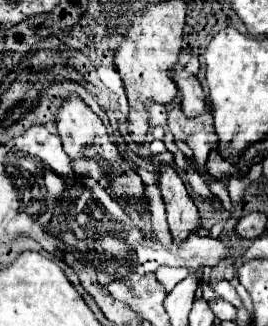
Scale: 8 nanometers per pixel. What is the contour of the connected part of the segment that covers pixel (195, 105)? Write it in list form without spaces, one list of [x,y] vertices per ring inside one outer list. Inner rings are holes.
[[[177,73],[173,77],[175,77],[175,83],[179,87],[183,113],[189,119],[205,113],[207,111],[207,97],[205,97],[205,93],[203,93],[197,77],[179,77]]]

